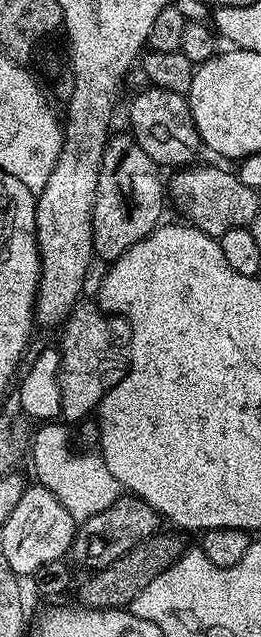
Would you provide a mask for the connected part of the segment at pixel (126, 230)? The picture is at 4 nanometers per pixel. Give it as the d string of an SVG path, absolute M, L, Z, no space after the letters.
M130 132L117 133L103 148L95 206L91 212L95 257L103 263L116 261L129 251L129 247L141 243L141 239L158 229L161 224L159 216L163 213L163 197L165 201L165 181L159 178L160 166L149 159L145 151L141 151Z

